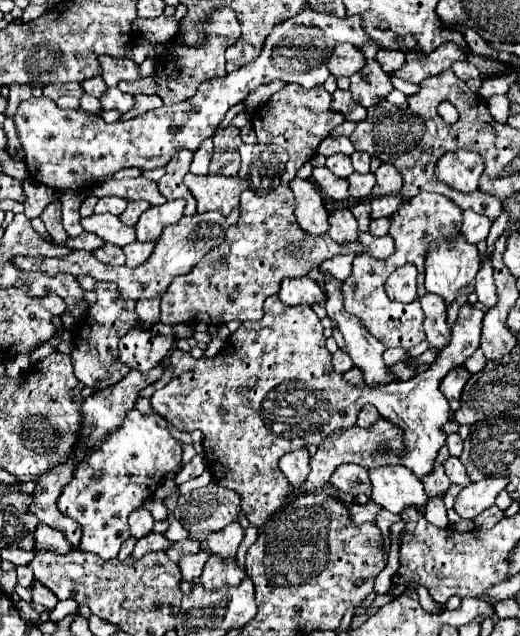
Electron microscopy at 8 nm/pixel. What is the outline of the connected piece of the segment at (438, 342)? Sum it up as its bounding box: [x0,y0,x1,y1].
[421,294,451,348]

